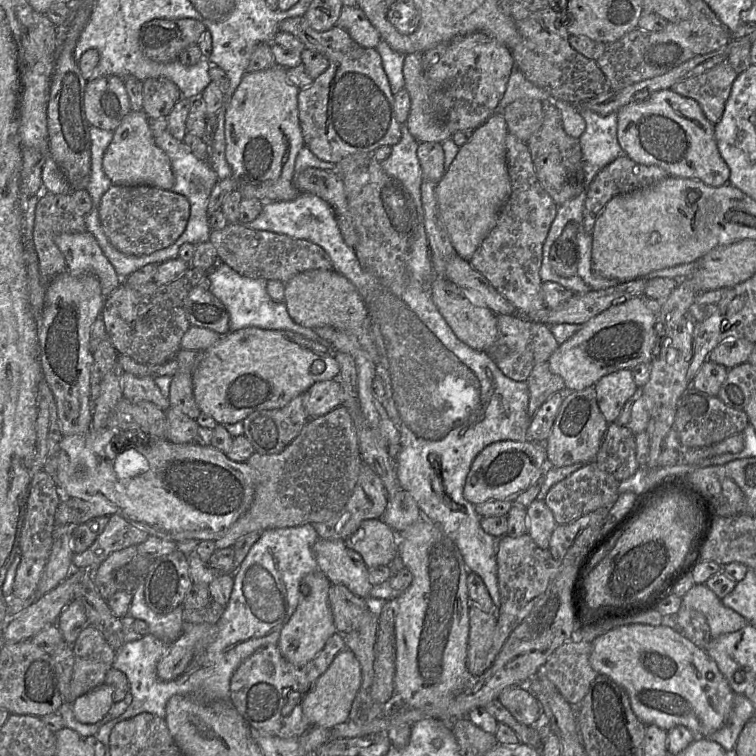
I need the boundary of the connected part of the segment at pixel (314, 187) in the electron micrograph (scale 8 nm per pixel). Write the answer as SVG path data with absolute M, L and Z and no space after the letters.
M306 168L299 174L293 176L292 183L297 193L294 196L294 198L289 200L295 199L302 192L308 192L326 201L334 210L338 227L340 229L340 232L342 234L345 243L348 246L355 249L358 243L358 234L355 230L352 217L349 212L348 201L345 193L345 187L342 180L342 176L335 170Z

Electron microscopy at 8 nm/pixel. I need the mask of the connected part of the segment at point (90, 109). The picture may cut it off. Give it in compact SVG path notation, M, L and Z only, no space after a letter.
M116 75L89 80L84 110L91 125L114 131L131 111L125 80Z

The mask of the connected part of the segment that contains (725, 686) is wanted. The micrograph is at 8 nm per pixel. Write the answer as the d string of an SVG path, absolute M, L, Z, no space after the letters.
M629 624L614 628L597 637L593 641L589 662L597 674L608 676L627 692L633 712L645 725L653 724L666 730L667 732L675 726L683 725L695 735L695 739L706 738L708 735L723 727L727 723L731 714L735 693L723 673L719 670L717 663L706 653L704 649L697 647L690 640L684 637L681 632L678 632L668 626Z

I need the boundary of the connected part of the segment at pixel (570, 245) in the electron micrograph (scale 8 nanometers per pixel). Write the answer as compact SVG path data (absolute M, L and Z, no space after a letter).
M568 223L551 246L550 265L558 276L565 278L577 276L580 262L578 233L578 224Z

